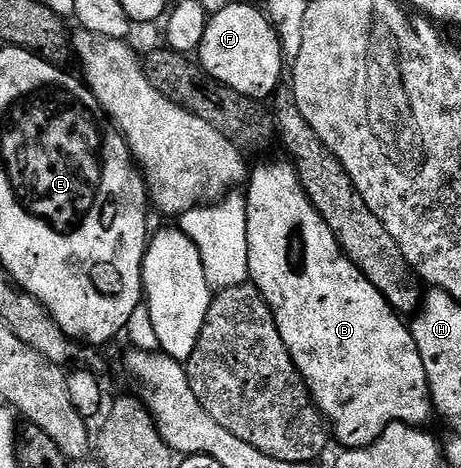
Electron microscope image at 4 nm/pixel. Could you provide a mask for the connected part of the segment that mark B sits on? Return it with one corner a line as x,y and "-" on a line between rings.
287,160
284,161
268,161
265,165
258,166
257,169
255,166
246,182
246,200
248,202
246,235
248,236
248,275
251,284
256,286
260,296
272,308
272,314
278,323
278,331
282,335
282,343
286,343
298,371
304,376
305,383
308,384
308,390
312,392
312,397
316,400
316,406
324,414
335,440
337,437
344,449
360,449
364,445
374,443
382,435
382,431
386,431
386,427
390,427
396,421
400,421
404,425
423,426
424,420
430,415
433,416
434,406
426,379
426,367
422,363
422,355
412,338
411,328
406,324
406,321
404,325
403,319
396,314
399,312
393,305
386,303
386,299
378,291
378,287
374,287
374,283
370,283
370,279
366,279
366,275
362,275
359,267
340,250
338,239
330,231
330,227
326,227
322,215
318,215
318,211
304,194
296,166

